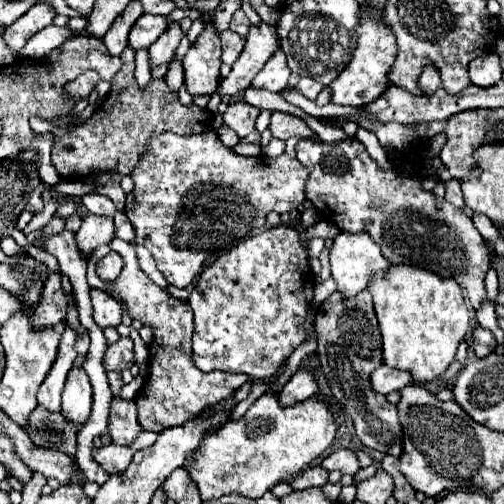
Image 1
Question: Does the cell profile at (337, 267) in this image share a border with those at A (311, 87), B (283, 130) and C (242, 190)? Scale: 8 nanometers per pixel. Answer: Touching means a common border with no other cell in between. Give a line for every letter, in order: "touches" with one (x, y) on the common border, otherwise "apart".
A: apart
B: apart
C: apart

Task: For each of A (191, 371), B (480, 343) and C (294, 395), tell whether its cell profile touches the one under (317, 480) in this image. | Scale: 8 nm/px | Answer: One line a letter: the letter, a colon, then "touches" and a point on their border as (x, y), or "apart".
A: apart
B: apart
C: apart

